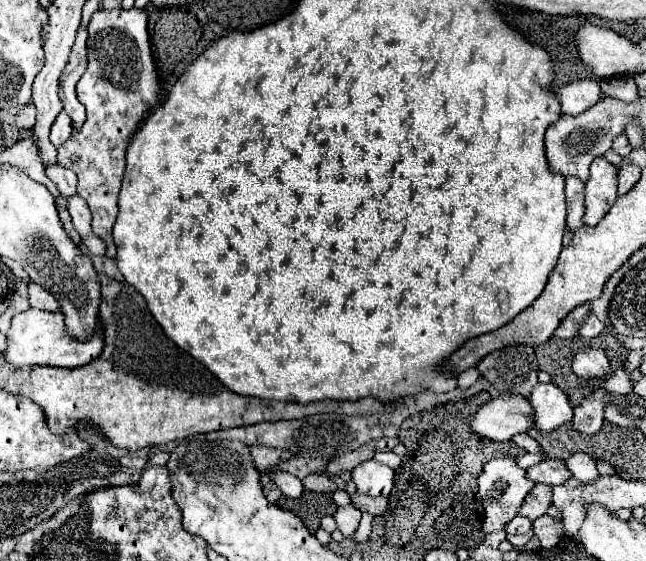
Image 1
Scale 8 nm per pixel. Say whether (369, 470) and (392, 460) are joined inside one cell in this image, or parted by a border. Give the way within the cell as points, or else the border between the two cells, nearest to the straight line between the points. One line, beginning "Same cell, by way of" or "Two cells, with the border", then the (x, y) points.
Two cells, with the border (374, 458), (376, 461), (378, 461), (378, 463), (388, 465), (388, 467), (391, 467), (394, 470)

